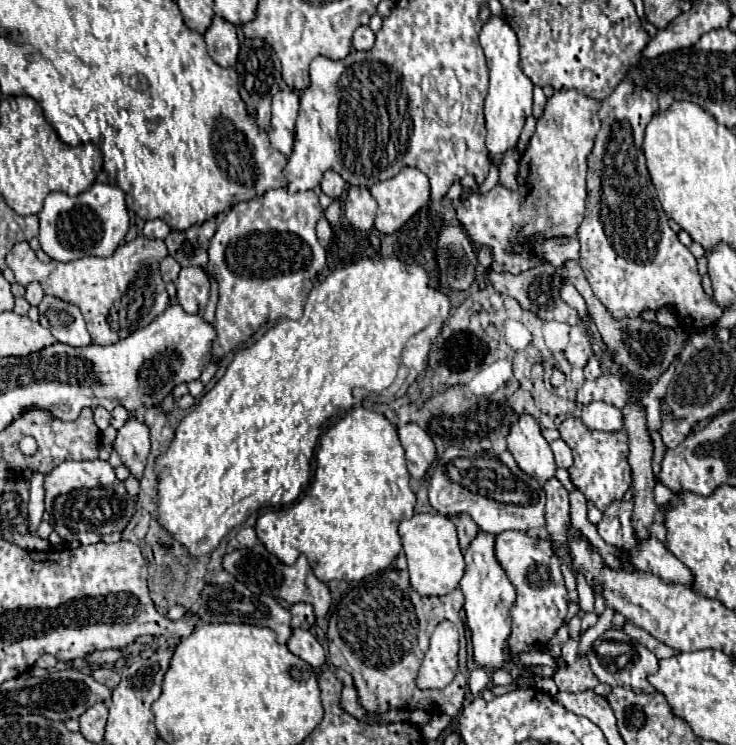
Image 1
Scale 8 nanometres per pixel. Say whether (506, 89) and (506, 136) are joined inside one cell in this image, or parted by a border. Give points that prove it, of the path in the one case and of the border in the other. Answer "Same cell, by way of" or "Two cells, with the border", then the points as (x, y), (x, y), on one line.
Same cell, by way of (506, 114)

